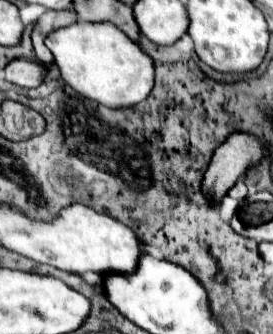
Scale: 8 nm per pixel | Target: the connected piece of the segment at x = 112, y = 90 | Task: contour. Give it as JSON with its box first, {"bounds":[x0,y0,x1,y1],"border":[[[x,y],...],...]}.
{"bounds":[45,21,153,107],"border":[[[77,21],[65,29],[57,29],[45,39],[53,53],[61,79],[85,99],[97,101],[105,107],[131,107],[141,103],[153,89],[153,61],[139,45],[135,45],[115,25],[87,25]]]}

